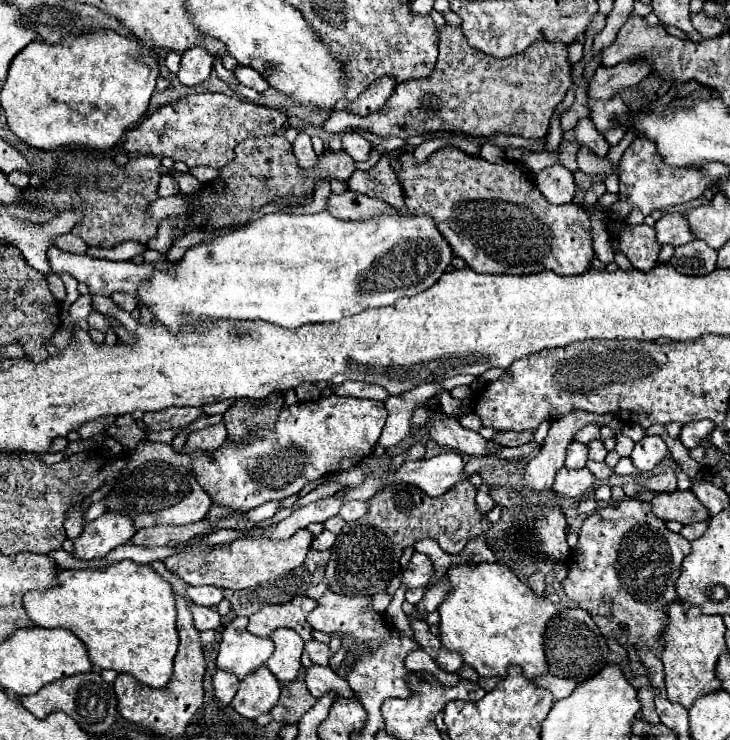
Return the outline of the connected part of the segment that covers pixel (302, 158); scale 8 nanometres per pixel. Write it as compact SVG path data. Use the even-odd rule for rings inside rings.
M300 132L292 144L292 150L294 150L294 156L298 160L298 166L300 168L312 168L318 160L318 156L314 154L312 150L312 142L310 142L310 136Z

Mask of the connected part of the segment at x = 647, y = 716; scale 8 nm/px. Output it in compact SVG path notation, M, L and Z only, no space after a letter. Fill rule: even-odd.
M644 686L638 690L638 700L642 704L642 714L644 714L644 720L648 724L658 724L660 718L656 714L656 708L654 708L654 688L652 686Z

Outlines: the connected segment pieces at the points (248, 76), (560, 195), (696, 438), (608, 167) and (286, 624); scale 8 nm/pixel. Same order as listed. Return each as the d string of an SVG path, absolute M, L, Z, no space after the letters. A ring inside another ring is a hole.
M236 66L234 74L236 74L236 78L238 78L240 84L244 84L248 88L254 88L256 92L264 92L266 88L270 88L268 82L256 70L252 70L248 66Z
M560 164L536 174L536 186L550 204L570 204L576 190L572 172Z
M710 420L688 422L682 426L678 440L690 450L690 448L696 448L700 444L700 440L704 440L704 436L708 436L712 430L714 430L714 424Z
M580 148L578 150L578 168L590 176L610 176L618 174L618 166L610 164L606 158L596 156L590 148Z
M296 596L294 600L286 604L272 604L264 606L256 614L250 616L248 630L256 636L268 638L276 628L292 628L296 630L304 640L312 638L312 626L308 624L306 616L316 608L316 600L308 596Z

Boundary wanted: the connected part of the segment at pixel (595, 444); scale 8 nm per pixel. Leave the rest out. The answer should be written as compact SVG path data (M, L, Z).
M592 440L588 444L588 448L590 448L590 460L596 460L596 462L602 462L606 458L606 454L608 454L608 450L602 444L602 440Z

